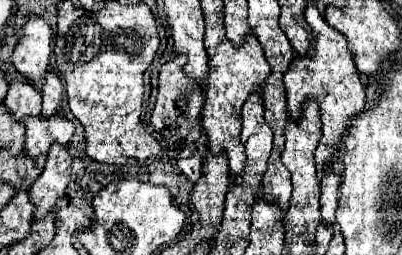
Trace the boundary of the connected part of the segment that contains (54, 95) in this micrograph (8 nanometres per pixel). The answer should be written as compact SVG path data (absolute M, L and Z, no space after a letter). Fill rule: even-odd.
M47 72L43 82L43 116L55 116L63 100L63 84L55 72Z

